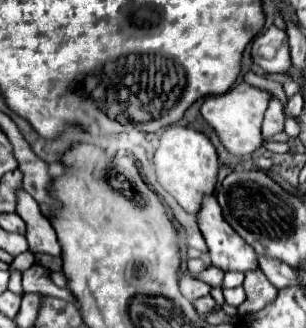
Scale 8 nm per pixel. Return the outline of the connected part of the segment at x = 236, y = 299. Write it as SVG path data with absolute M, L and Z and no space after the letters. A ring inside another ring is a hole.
M235 287L235 289L223 289L225 295L225 303L239 307L247 297L245 297L245 289L243 287Z

